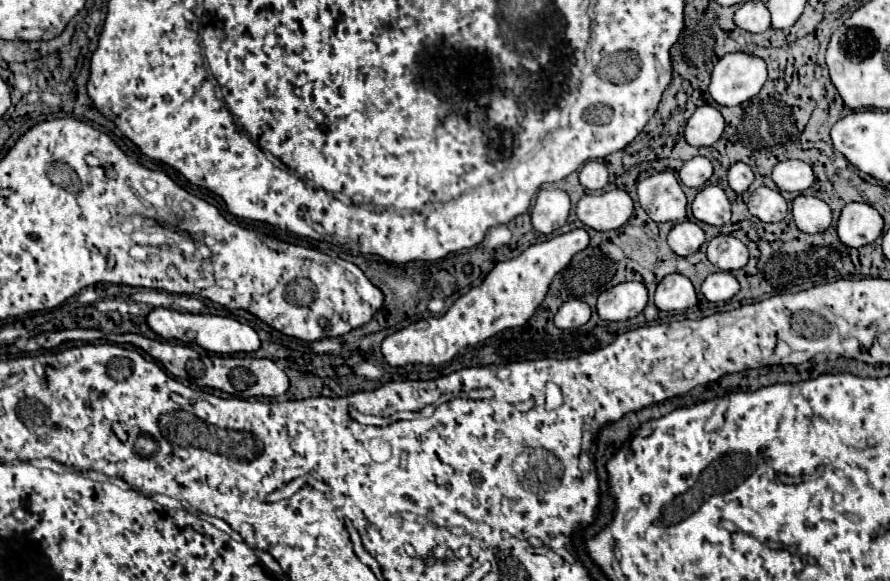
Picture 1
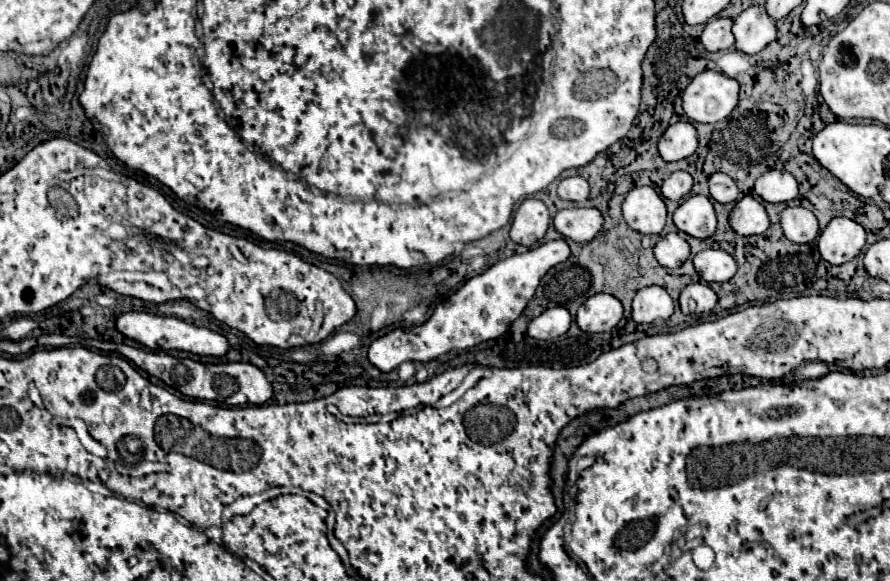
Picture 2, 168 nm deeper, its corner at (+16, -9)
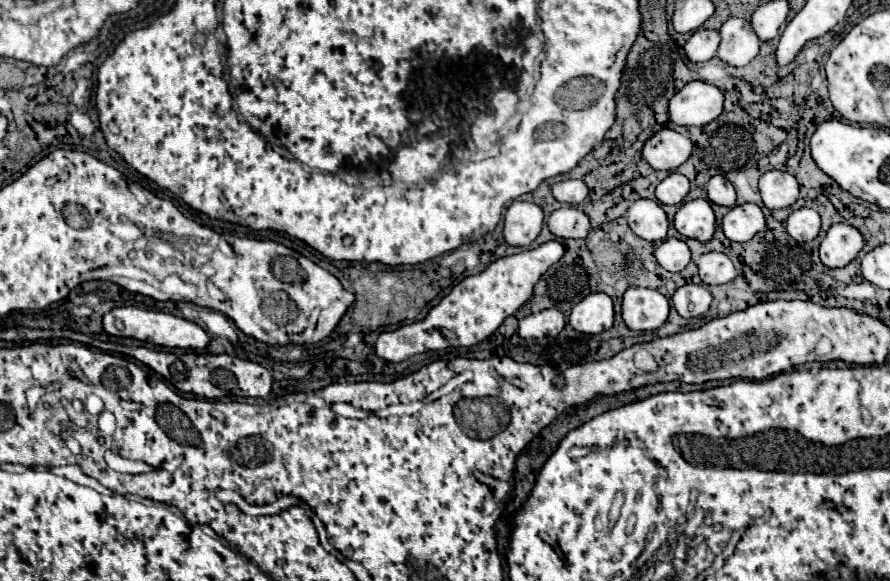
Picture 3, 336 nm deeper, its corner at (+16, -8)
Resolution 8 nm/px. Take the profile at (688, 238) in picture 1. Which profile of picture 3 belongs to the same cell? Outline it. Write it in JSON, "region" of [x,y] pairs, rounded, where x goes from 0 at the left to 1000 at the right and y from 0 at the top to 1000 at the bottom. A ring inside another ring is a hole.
{"region":[[[751,410],[737,427],[739,454],[751,468],[764,468],[775,454],[775,427],[762,410]]]}

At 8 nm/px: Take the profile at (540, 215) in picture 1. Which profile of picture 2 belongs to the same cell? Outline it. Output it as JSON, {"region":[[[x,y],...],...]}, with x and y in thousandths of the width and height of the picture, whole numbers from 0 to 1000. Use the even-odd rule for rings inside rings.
{"region":[[[589,343],[578,367],[573,408],[591,425],[598,425],[600,418],[609,415],[613,404],[613,394],[618,387],[616,356],[607,343]]]}

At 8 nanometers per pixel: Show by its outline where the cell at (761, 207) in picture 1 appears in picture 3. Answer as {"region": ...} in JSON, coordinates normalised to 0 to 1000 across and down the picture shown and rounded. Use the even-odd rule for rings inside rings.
{"region":[[[834,351],[820,358],[818,368],[811,375],[811,396],[818,413],[825,417],[840,417],[847,403],[861,392],[858,368],[849,351]]]}

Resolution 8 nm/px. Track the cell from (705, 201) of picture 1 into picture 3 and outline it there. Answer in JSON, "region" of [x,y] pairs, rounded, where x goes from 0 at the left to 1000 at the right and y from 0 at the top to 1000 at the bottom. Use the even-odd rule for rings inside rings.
{"region":[[[789,341],[775,344],[766,351],[766,358],[760,365],[757,389],[771,410],[796,417],[802,406],[802,392],[804,392],[802,361],[798,358],[796,344]]]}

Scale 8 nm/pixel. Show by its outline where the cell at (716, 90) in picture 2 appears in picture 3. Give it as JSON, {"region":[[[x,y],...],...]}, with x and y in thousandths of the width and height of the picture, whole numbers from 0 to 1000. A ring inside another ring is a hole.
{"region":[[[773,141],[751,179],[751,200],[762,217],[793,217],[813,189],[813,162],[796,141]]]}

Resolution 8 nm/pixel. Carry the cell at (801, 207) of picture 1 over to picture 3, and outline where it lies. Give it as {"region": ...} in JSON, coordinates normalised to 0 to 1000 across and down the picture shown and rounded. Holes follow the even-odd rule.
{"region":[[[912,358],[892,361],[883,382],[885,403],[897,417],[910,417],[921,399],[921,368]]]}

